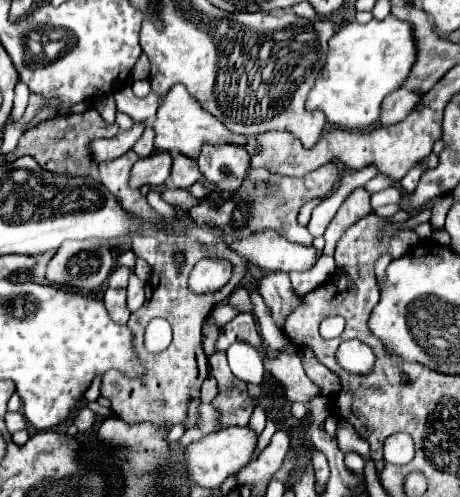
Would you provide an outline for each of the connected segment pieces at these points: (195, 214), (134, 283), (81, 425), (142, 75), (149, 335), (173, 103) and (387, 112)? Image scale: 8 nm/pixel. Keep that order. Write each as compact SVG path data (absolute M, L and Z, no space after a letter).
M327 163L317 171L311 171L309 175L299 179L271 175L269 171L263 171L263 169L251 169L247 175L247 183L239 187L239 199L233 199L221 205L201 203L199 207L193 207L189 215L201 227L201 233L207 231L207 235L215 235L213 231L221 229L225 235L231 235L233 239L239 241L239 239L251 237L253 233L273 229L291 243L311 245L313 237L307 231L307 227L301 227L297 223L297 213L307 201L315 197L325 197L335 187L337 181L339 181L339 169L335 163Z
M131 273L127 286L127 306L131 312L135 311L141 302L145 301L145 281L141 281L135 273Z
M81 407L77 413L75 413L75 427L81 431L81 433L85 433L87 429L91 429L93 425L95 425L95 421L97 421L97 415L91 411L91 409L87 409L87 407Z
M145 55L139 57L139 61L135 63L131 75L133 75L135 81L137 81L137 79L149 79L149 63L147 63L147 57L145 57Z
M155 318L150 321L145 331L145 348L152 353L165 350L171 343L172 329L168 321Z
M183 85L171 87L167 97L163 97L163 103L157 109L157 119L153 123L153 131L155 131L155 147L159 151L183 153L183 155L189 155L191 159L199 157L201 147L205 143L211 143L211 145L233 143L233 145L245 147L249 141L249 137L235 135L229 129L225 129L225 125L215 115L205 111L199 103L195 103L195 99L191 99L191 95L187 95L187 89Z
M403 89L393 91L391 95L387 95L387 99L383 99L379 123L383 127L399 123L407 113L411 113L415 109L419 99L421 99L421 95L413 93L413 91L403 91Z

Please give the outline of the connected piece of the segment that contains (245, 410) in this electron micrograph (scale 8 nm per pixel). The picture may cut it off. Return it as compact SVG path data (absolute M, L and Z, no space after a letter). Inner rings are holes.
M225 353L211 355L211 375L217 379L217 397L211 405L219 411L219 425L221 427L243 427L245 421L251 417L251 397L247 395L247 387L241 379L237 379L225 359Z

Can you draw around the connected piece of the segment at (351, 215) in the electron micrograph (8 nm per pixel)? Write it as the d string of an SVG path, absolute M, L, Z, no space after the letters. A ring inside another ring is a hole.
M355 189L345 203L339 207L337 215L331 219L327 231L325 231L325 255L333 255L335 253L335 245L339 241L339 237L351 227L355 225L359 219L363 219L365 215L371 213L371 205L369 205L369 193L365 189Z

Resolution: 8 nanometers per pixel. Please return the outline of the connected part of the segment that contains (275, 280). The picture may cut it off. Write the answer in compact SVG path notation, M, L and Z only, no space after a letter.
M281 271L265 275L265 279L259 283L259 293L265 299L275 325L283 333L283 325L285 325L287 315L291 315L291 311L295 311L299 307L303 297L295 295L289 275L281 273Z

